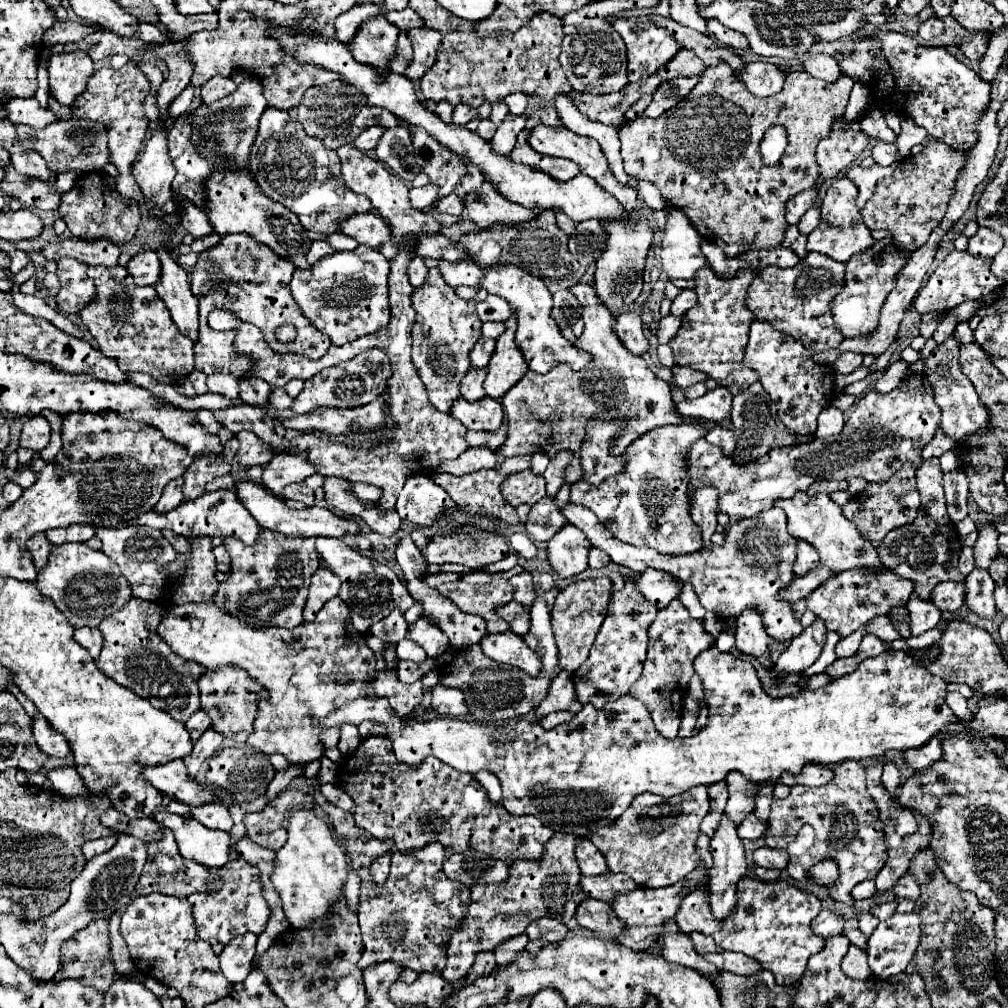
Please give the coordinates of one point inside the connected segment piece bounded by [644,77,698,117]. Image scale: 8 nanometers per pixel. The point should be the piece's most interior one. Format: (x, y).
(670, 92)

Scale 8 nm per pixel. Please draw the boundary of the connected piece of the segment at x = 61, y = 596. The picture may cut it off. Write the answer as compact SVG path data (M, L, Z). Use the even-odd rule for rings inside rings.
M64 543L64 545L54 547L50 553L48 565L38 573L36 585L38 585L40 593L50 597L54 601L54 605L66 615L66 619L72 627L98 627L102 619L116 613L132 597L130 585L128 585L128 581L124 581L122 575L118 575L116 581L110 579L110 559L104 557L102 551L90 549L86 543Z

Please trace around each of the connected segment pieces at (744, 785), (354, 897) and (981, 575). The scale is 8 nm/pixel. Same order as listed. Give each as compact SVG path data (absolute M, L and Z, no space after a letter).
M737 771L730 772L725 782L730 793L726 803L726 815L734 821L734 825L740 825L740 821L754 809L754 793L758 785L752 785Z
M354 871L348 873L346 885L344 885L344 895L348 901L348 909L352 909L352 913L356 913L358 903L360 903L360 877Z
M974 569L966 577L964 585L966 585L966 597L964 597L966 607L978 617L994 619L996 617L996 607L994 607L994 597L992 597L994 581L988 569Z

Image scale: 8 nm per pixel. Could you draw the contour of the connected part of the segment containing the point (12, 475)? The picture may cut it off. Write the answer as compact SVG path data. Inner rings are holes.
M4 469L4 475L8 481L20 485L22 489L30 487L32 481L36 481L36 475L30 471L30 469L24 469L24 471L14 471L14 469Z

